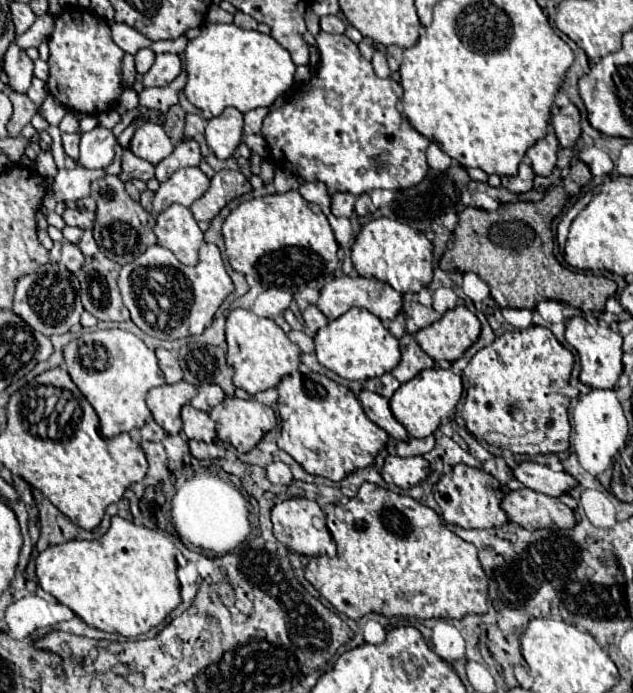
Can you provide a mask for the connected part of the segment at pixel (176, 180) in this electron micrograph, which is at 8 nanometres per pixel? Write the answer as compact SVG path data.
M184 168L176 170L154 194L152 200L152 214L160 214L160 210L166 210L172 204L192 206L194 200L198 200L210 186L210 180L206 174L202 174L200 168Z

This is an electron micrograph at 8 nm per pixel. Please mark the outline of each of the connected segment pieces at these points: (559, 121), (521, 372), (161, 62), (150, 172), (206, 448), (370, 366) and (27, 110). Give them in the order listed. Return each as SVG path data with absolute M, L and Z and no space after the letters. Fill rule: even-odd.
M574 104L560 108L560 112L556 116L552 116L552 124L554 124L554 132L558 136L560 146L562 148L574 146L574 142L580 136L580 112L578 112L578 108Z
M530 326L526 330L512 330L496 338L490 346L478 350L465 371L470 371L466 400L462 408L462 418L466 428L488 444L496 444L500 448L508 448L514 454L556 454L568 450L570 438L570 422L568 422L568 406L570 396L564 392L570 380L574 356L566 350L554 334L544 326ZM534 430L544 430L546 436L538 444L526 444L526 434Z
M158 54L152 68L144 74L144 86L166 86L182 72L182 60L178 54Z
M124 150L122 154L122 172L118 174L118 178L122 182L128 182L132 178L140 178L144 182L148 182L150 178L154 178L154 166L138 156L134 156L130 150Z
M190 440L190 454L198 460L208 460L208 458L224 458L224 448L220 448L216 442L212 444L204 444L198 440Z
M350 308L336 320L330 320L314 336L318 362L346 380L368 380L390 372L400 362L398 340L384 328L378 316L370 314L366 308Z
M8 92L8 98L14 106L12 118L8 122L8 136L16 138L22 136L22 128L30 122L30 118L36 114L36 106L30 102L30 98L26 94L18 94L18 92Z

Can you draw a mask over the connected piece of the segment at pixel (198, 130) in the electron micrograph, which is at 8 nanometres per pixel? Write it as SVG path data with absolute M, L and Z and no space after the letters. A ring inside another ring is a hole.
M188 114L186 116L186 136L194 138L198 134L204 134L204 120L196 114Z

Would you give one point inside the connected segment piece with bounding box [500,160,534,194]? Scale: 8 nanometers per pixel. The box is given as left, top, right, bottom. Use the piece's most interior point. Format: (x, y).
(522, 182)

